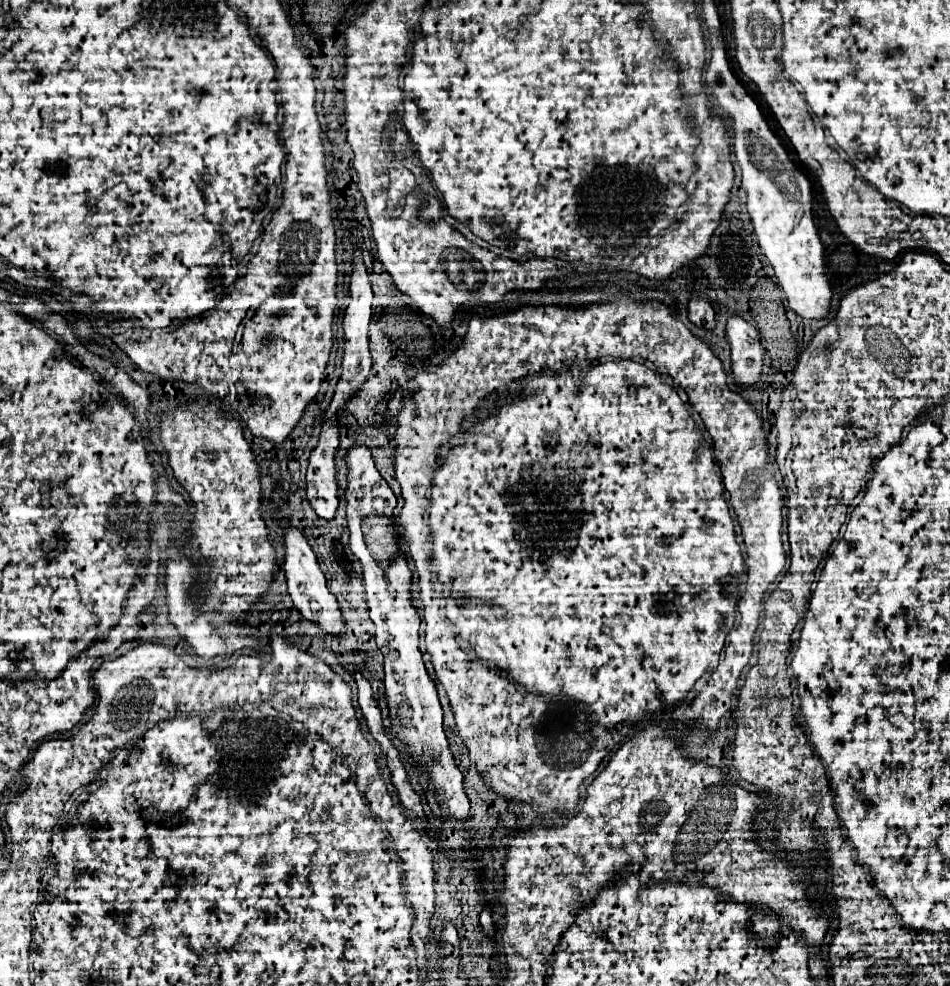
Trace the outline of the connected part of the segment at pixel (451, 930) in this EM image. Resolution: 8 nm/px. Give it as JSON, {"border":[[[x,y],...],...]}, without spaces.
{"border":[[[446,920],[446,922],[444,922],[444,928],[442,928],[442,934],[440,934],[440,940],[442,940],[442,942],[452,944],[454,948],[458,948],[458,936],[456,936],[456,928],[454,928],[454,924],[452,924],[450,920]]]}

